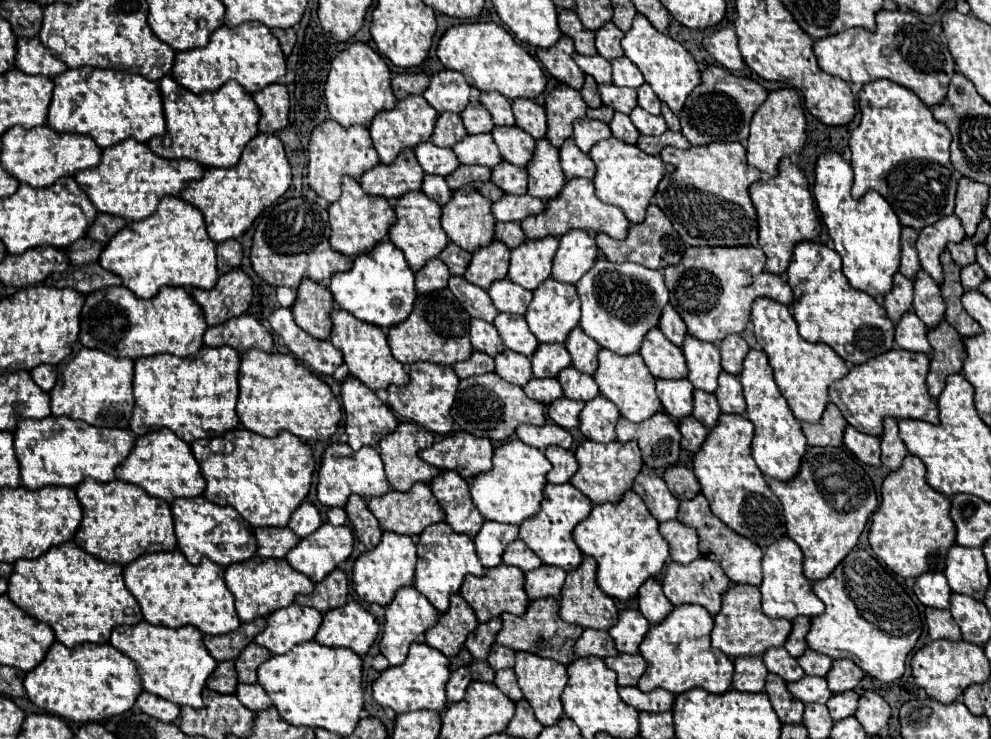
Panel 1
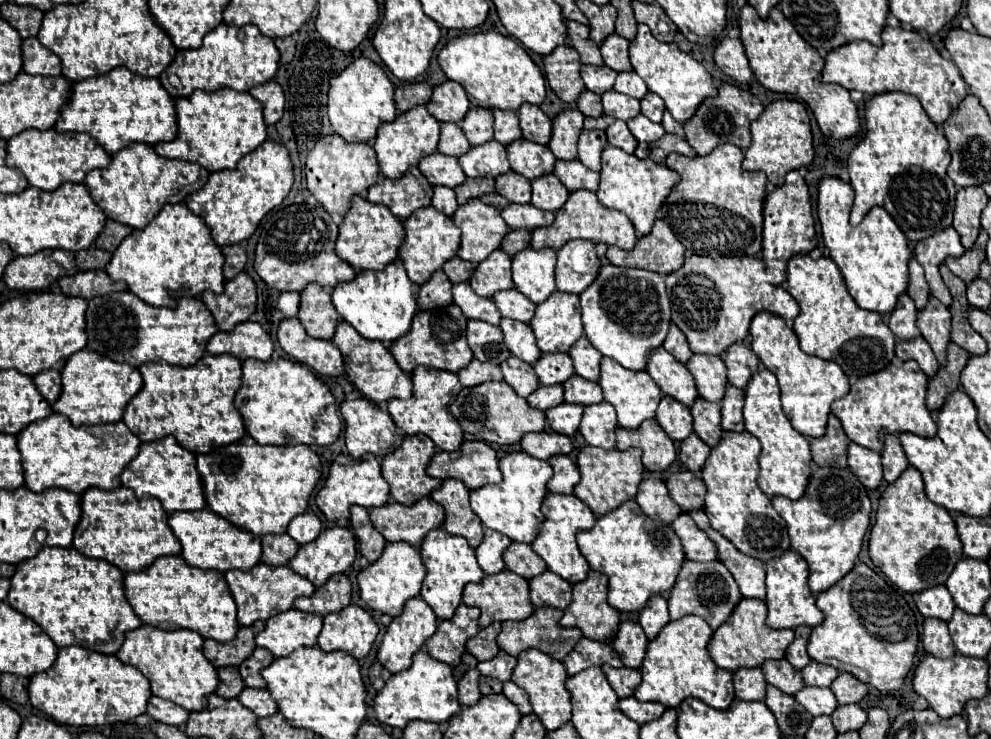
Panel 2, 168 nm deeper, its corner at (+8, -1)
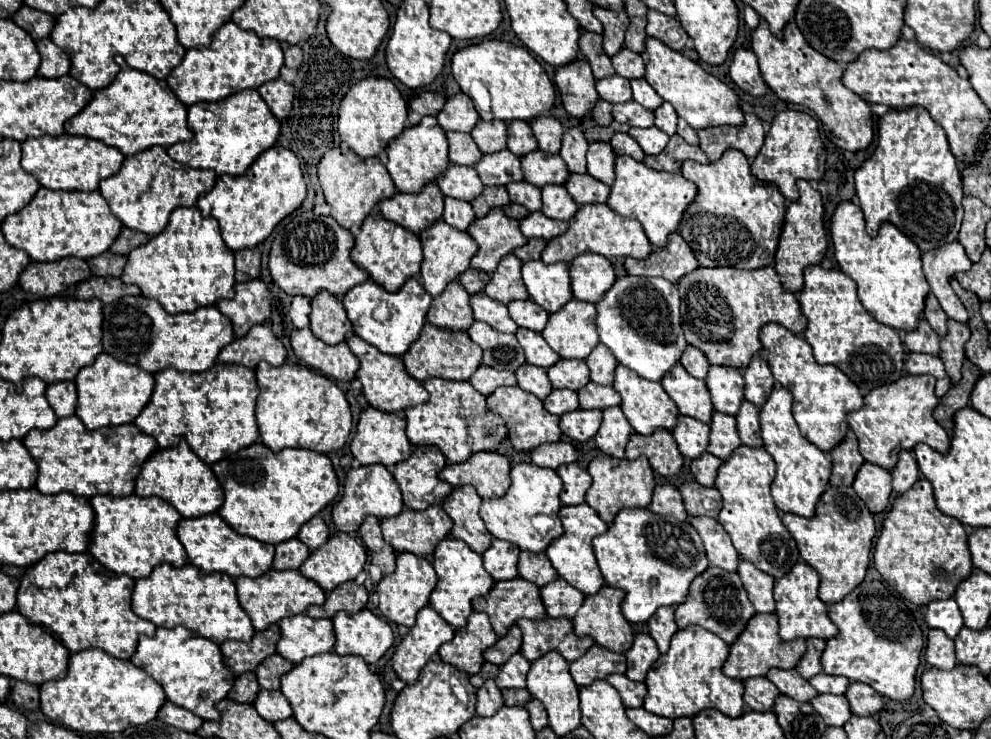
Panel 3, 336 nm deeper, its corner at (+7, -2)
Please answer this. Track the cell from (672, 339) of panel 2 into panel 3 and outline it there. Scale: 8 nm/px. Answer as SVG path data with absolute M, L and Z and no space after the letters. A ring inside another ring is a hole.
M687 347L683 357L681 357L681 365L687 369L687 373L691 373L693 377L697 379L707 379L707 373L709 373L709 367L711 363L707 361L707 357L697 349L697 347Z

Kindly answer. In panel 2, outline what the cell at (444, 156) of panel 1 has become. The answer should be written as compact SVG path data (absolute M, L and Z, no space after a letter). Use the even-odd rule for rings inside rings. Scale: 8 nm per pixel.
M434 152L434 154L428 154L428 156L420 158L418 168L428 178L428 182L432 186L442 184L442 186L454 188L454 186L458 186L458 184L462 184L466 180L466 174L462 172L458 160L448 158L444 154L440 154L440 152Z

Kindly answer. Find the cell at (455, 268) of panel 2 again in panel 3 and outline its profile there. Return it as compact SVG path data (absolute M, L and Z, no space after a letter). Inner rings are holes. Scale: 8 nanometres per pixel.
M467 269L461 277L459 277L459 283L463 285L463 287L467 287L467 291L471 293L471 295L475 295L475 293L481 293L483 289L485 289L485 285L489 283L489 275L487 273L481 273L481 271L475 271L475 269Z

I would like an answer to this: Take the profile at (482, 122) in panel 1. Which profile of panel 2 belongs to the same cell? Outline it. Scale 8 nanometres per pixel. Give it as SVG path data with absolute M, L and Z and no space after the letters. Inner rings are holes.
M470 106L468 114L464 116L464 122L460 122L460 128L466 134L468 142L472 146L478 146L492 138L492 134L494 134L492 120L494 118L492 118L490 110L484 110L480 106Z

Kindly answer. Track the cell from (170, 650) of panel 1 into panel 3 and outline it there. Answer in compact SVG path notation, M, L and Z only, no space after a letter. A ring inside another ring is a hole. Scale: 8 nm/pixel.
M185 627L157 629L153 637L141 635L139 647L131 657L131 663L149 673L155 681L159 681L171 703L177 703L179 707L193 711L205 721L221 719L221 713L215 705L227 697L235 683L235 675L227 671L223 653L213 641L199 637L197 633Z

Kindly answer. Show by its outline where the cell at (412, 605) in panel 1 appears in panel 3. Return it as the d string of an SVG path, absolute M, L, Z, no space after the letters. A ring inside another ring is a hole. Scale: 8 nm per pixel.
M431 607L417 613L417 623L399 643L393 655L393 669L405 683L417 683L421 669L437 655L439 647L451 641L455 629Z

